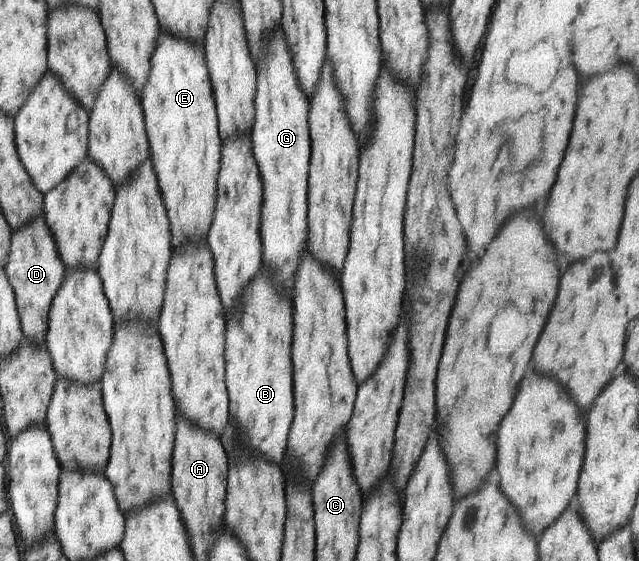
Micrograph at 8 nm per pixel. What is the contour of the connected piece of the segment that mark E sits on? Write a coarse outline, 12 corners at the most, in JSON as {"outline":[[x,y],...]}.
{"outline":[[162,30],[142,104],[174,254],[209,237],[223,140],[204,47]]}

